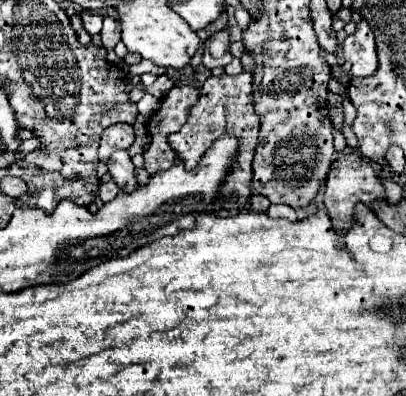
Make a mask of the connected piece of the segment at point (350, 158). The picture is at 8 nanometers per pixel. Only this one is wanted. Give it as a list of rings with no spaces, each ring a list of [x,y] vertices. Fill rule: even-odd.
[[[340,153],[334,161],[332,161],[332,167],[330,167],[330,177],[328,177],[328,183],[326,183],[326,209],[330,213],[330,219],[332,219],[332,225],[340,231],[348,229],[350,223],[352,223],[352,213],[354,213],[354,205],[358,201],[370,205],[374,199],[378,197],[386,197],[384,195],[384,187],[380,185],[380,177],[376,175],[376,171],[372,169],[370,161],[362,159],[360,155],[356,153]]]

